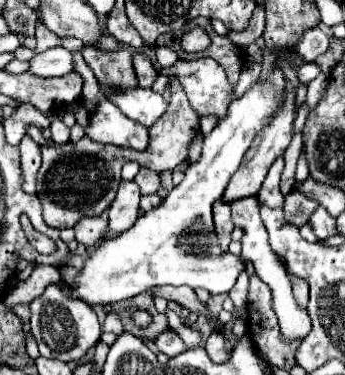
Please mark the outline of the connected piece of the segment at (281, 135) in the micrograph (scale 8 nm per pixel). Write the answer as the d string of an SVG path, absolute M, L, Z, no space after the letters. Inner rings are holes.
M265 49L263 51L265 53L265 59L263 59L263 71L267 73L267 69L271 69L275 63L281 63L281 67L287 71L287 99L285 99L285 105L283 105L283 109L275 115L275 119L271 121L271 125L267 127L267 129L263 129L257 137L255 137L255 141L251 143L251 149L245 153L245 157L243 157L243 163L241 163L241 167L235 171L235 175L231 177L231 181L229 181L229 185L227 185L227 191L223 193L223 197L221 197L221 203L231 203L231 201L235 201L235 199L243 199L243 197L251 197L251 195L257 195L259 193L259 187L261 187L261 183L263 183L263 179L265 179L265 175L267 175L267 171L269 171L269 167L271 167L271 163L279 157L279 155L283 155L285 153L285 149L289 147L289 143L291 143L291 135L293 135L293 119L295 119L295 89L297 89L297 85L299 85L299 79L297 79L297 71L295 71L295 67L293 67L293 63L289 61L289 59L279 59L277 55L273 55L269 49Z

